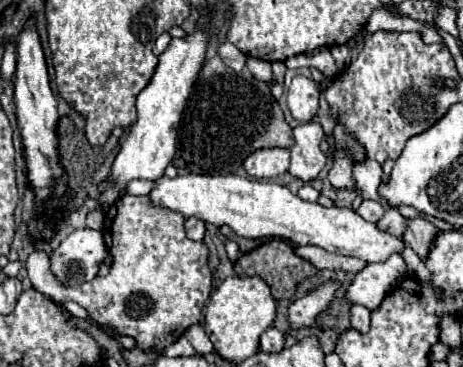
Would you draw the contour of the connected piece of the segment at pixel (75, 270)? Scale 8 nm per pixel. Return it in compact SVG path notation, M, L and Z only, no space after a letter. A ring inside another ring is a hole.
M91 228L73 230L51 252L51 274L67 288L79 286L97 276L97 268L105 258L103 232Z

